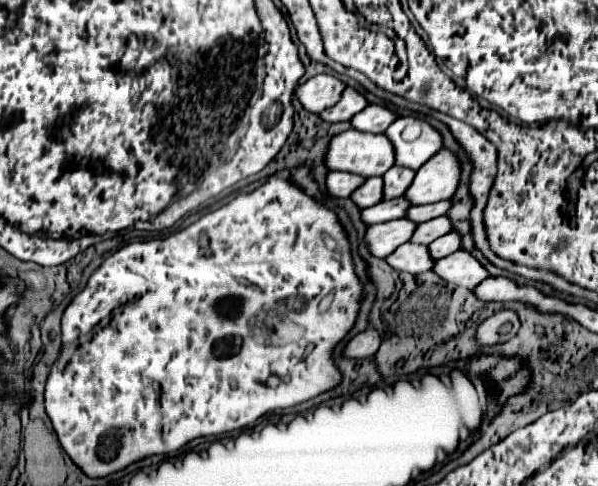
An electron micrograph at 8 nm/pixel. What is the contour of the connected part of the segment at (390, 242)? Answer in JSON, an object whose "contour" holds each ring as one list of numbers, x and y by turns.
{"contour":[[405,218,383,222,383,224,371,224,365,232,363,242,373,256,385,258,397,246,401,246,409,240,409,236,413,234,413,228,415,228,415,224]]}

